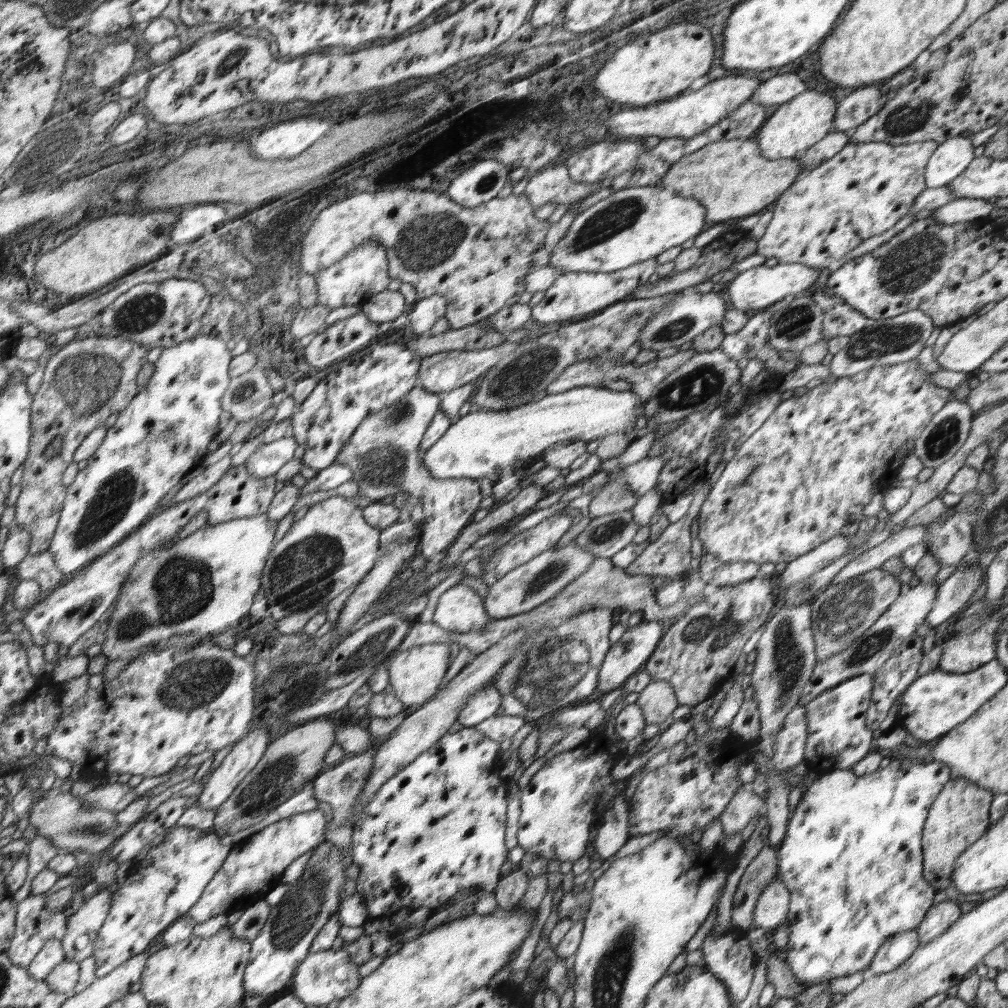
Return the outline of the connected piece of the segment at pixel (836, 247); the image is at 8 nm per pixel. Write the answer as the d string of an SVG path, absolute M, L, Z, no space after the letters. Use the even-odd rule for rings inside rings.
M933 140L894 146L882 141L848 143L838 154L822 161L816 168L802 172L772 208L773 217L764 236L757 242L757 254L769 262L799 263L806 267L826 269L834 260L845 260L846 254L862 241L881 235L892 228L913 206L927 187L925 168L939 144Z

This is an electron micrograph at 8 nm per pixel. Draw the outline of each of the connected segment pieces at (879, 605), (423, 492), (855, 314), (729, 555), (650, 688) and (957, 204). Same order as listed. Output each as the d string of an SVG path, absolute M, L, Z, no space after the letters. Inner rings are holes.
M881 568L865 572L851 578L846 583L838 583L824 589L812 600L812 630L815 640L815 655L821 661L830 655L838 654L850 646L863 632L866 632L873 622L894 602L900 595L901 583L898 578Z
M414 387L392 407L370 415L353 432L336 458L338 464L348 464L351 467L353 480L359 486L361 494L370 498L370 502L380 501L386 496L393 497L399 492L422 498L424 520L419 535L419 552L427 559L452 544L452 540L470 522L482 500L480 482L477 479L432 478L421 463L424 456L424 452L420 450L422 439L429 424L433 422L433 416L442 409L444 395Z
M842 304L828 312L824 312L821 333L823 338L834 338L835 336L850 336L866 327L869 319L852 306Z
M909 360L909 362L901 362L892 366L877 364L870 370L858 373L858 375L841 377L834 384L823 383L816 386L816 388L808 390L804 396L783 400L773 414L769 416L767 422L762 424L761 428L758 428L748 440L741 444L737 454L726 463L718 481L706 495L697 516L698 526L700 527L698 540L702 542L703 554L712 553L718 558L718 561L726 563L738 561L755 562L760 565L764 562L789 563L796 560L798 556L814 550L822 542L836 536L842 530L842 526L860 521L862 510L872 500L872 496L878 494L878 492L885 493L892 488L892 483L897 480L896 474L898 474L900 466L904 464L904 459L914 450L916 439L928 426L934 414L948 402L950 390L938 387L930 381L930 376L932 374L919 369L918 360Z
M665 680L650 681L650 684L639 692L635 703L641 705L646 725L660 725L660 722L665 722L666 718L678 708L672 684Z
M957 197L934 209L931 218L941 224L966 223L970 220L989 218L1000 212L984 198Z

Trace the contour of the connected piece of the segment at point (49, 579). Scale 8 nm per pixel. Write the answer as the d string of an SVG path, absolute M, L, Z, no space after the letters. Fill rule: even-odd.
M53 552L28 556L17 567L8 567L4 574L13 576L17 573L22 579L38 579L42 587L42 598L48 598L66 580L66 573L56 564Z

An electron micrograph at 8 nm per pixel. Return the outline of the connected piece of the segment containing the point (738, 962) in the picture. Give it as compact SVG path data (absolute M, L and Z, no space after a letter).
M709 933L701 945L703 952L702 965L707 970L723 980L730 992L730 1000L734 1004L740 1004L748 994L753 981L755 961L752 958L732 958L730 948L738 938L732 934L715 935Z

